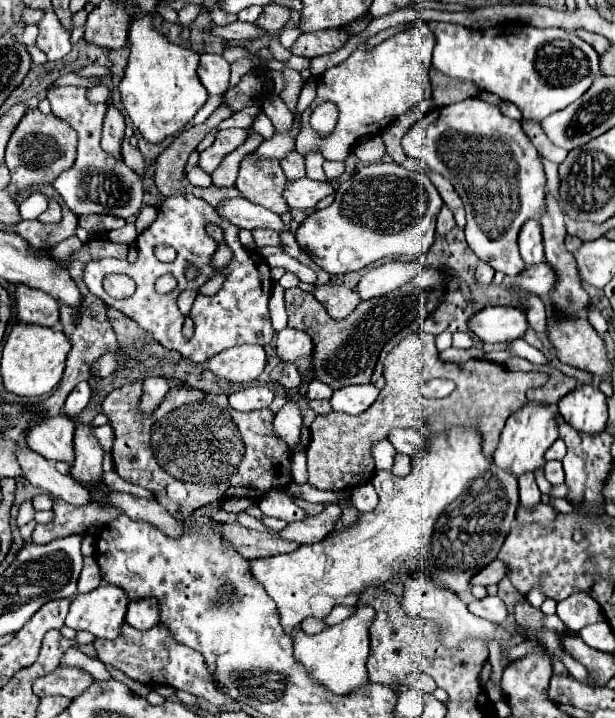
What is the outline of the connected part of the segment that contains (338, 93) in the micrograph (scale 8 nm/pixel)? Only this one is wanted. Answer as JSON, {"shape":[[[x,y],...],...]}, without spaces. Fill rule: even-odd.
{"shape":[[[417,24],[411,30],[403,30],[383,40],[371,52],[367,52],[365,44],[361,44],[345,62],[329,68],[317,84],[317,98],[301,114],[301,130],[295,138],[297,152],[304,156],[317,150],[325,160],[345,160],[361,136],[381,134],[397,116],[417,106],[425,96],[431,98],[431,82],[427,72],[435,42],[437,38],[431,28],[427,24]],[[325,100],[335,102],[339,108],[339,120],[331,136],[319,136],[309,122],[311,110]]]}

